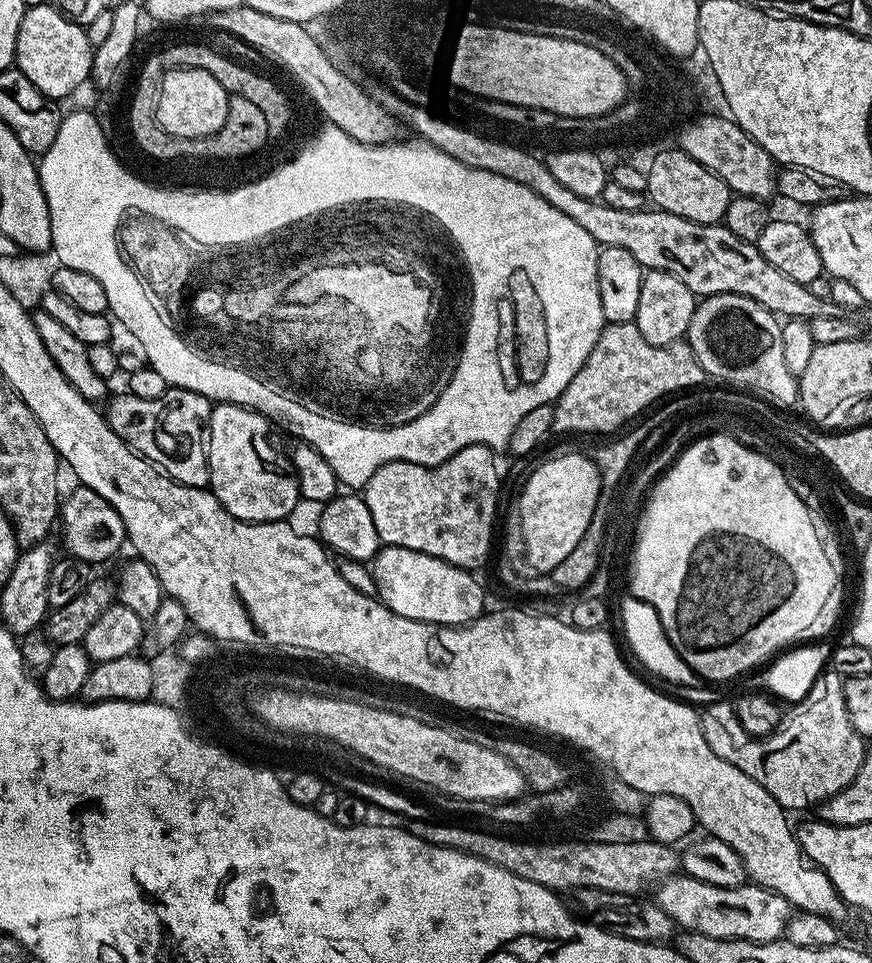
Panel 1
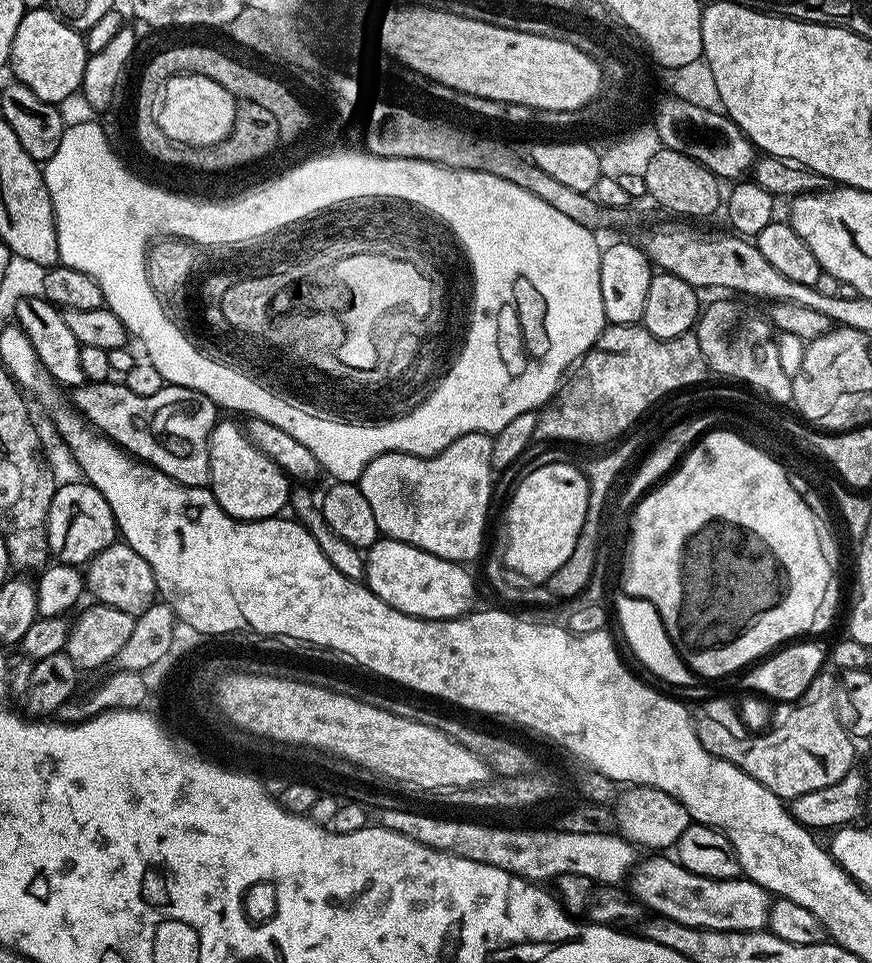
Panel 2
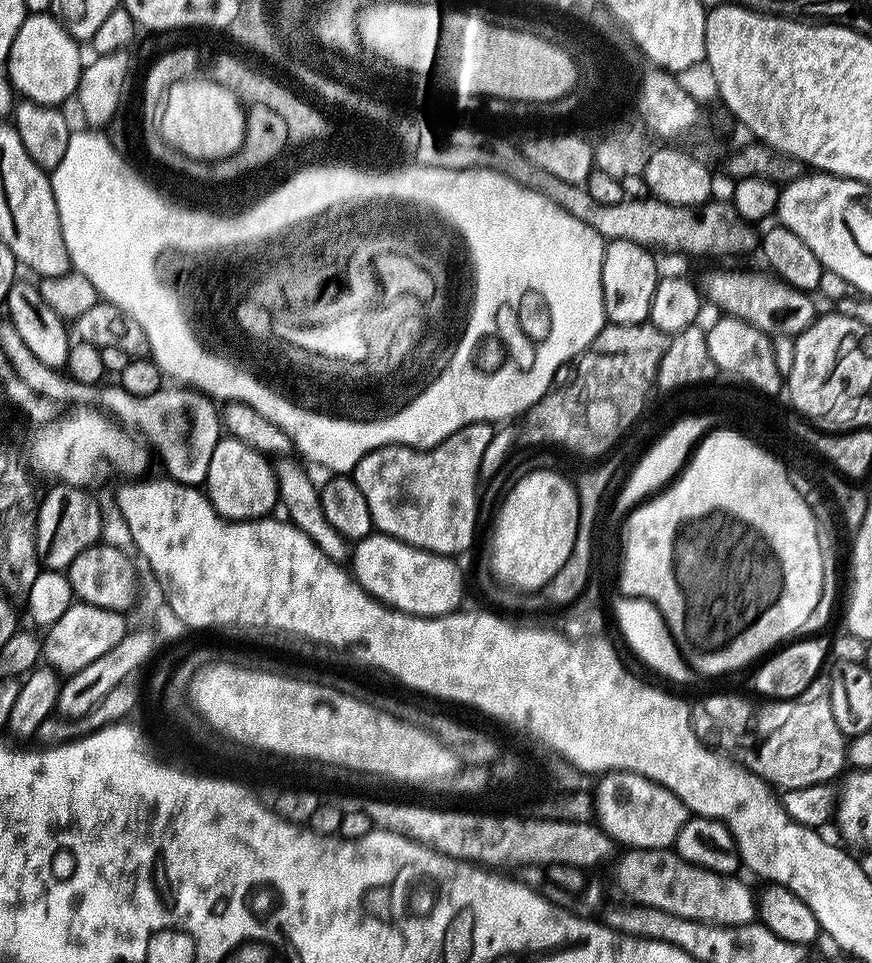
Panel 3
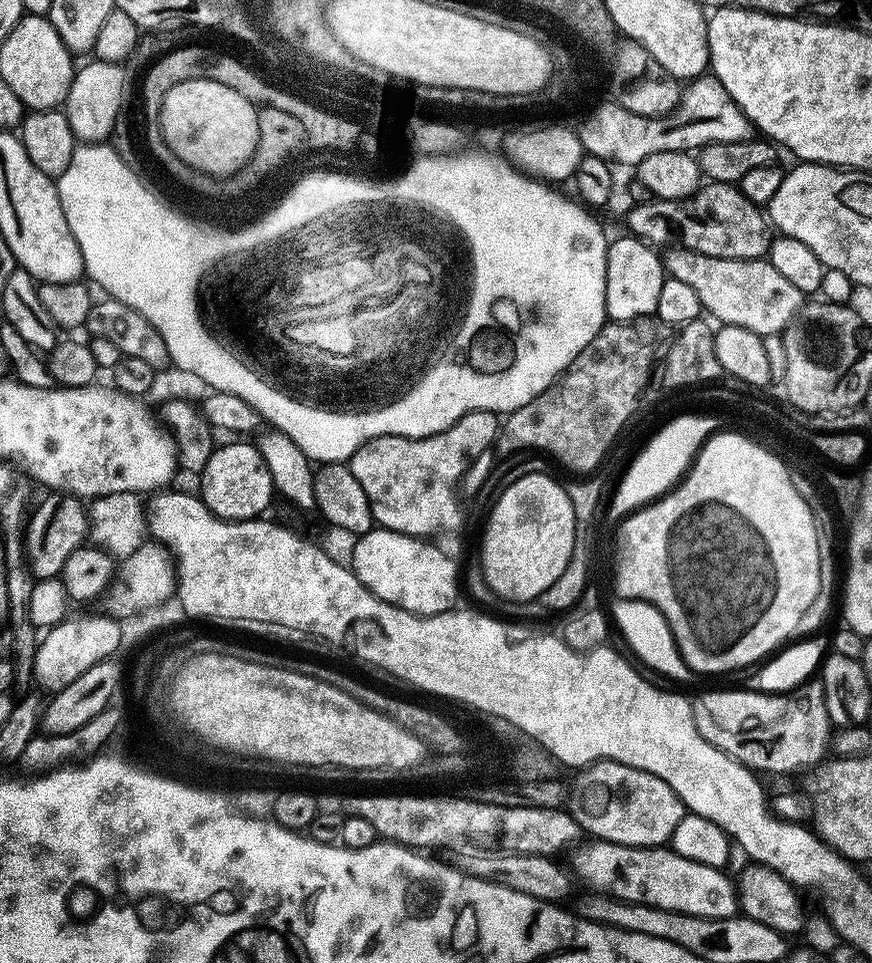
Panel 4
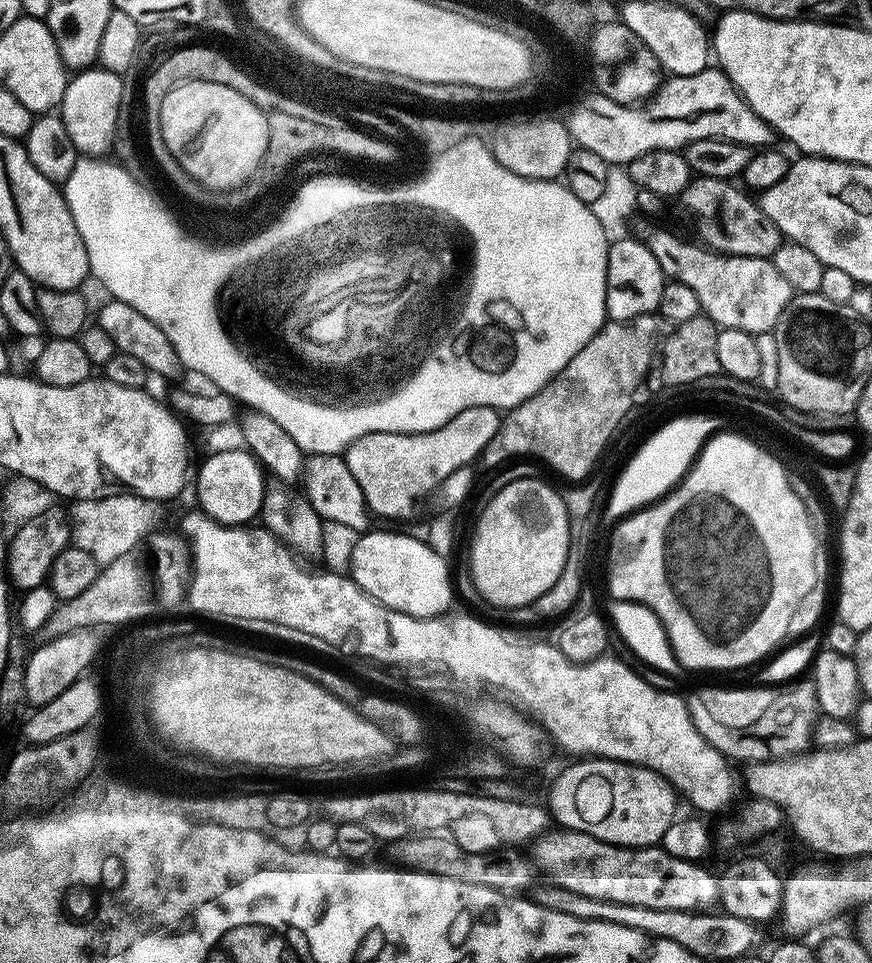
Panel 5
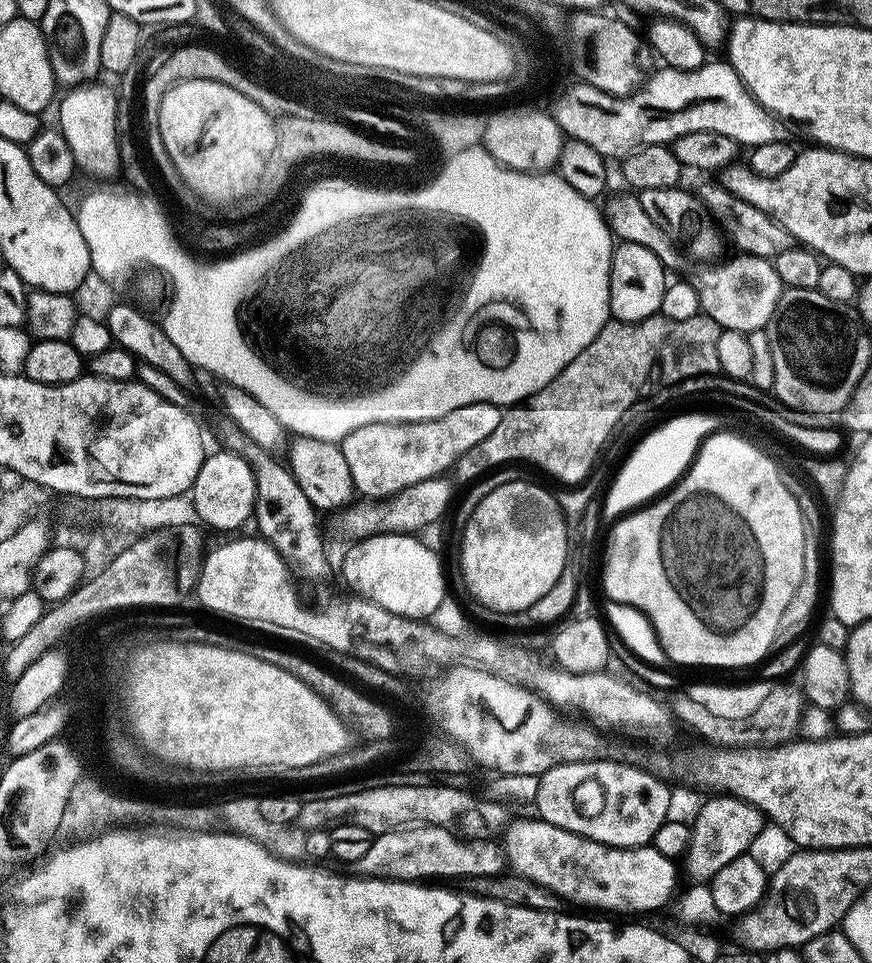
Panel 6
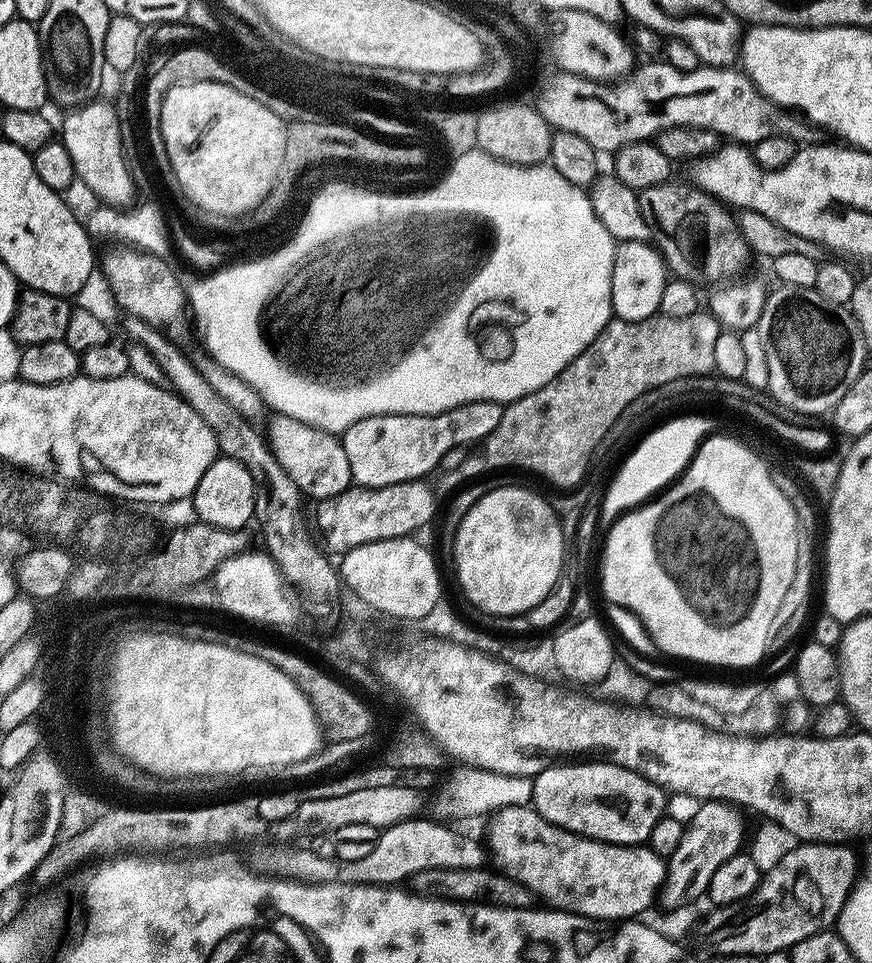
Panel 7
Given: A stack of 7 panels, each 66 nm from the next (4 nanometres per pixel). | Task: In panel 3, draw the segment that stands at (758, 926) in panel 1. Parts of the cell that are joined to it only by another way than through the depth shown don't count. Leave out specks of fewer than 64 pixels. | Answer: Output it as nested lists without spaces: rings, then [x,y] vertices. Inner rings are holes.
[[[634,848],[615,857],[616,884],[633,904],[670,910],[682,918],[701,920],[707,924],[742,926],[758,916],[758,900],[735,875],[711,872],[683,860],[675,850],[667,848]]]

